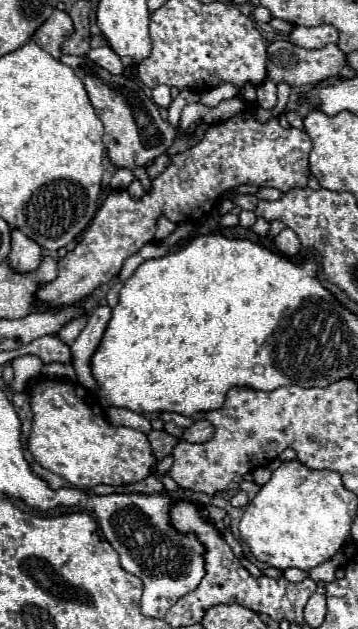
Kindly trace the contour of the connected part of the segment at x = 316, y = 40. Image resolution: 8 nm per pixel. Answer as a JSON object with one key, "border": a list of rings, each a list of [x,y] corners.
{"border":[[[295,26],[289,34],[291,42],[307,48],[307,50],[317,50],[327,44],[337,44],[339,42],[339,32],[335,26],[315,26],[315,28],[305,28],[305,26]]]}

